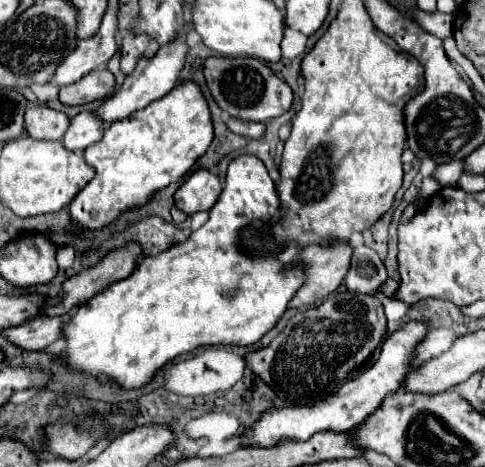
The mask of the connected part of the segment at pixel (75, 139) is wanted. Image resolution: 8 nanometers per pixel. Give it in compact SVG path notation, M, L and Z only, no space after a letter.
M83 110L71 120L69 130L63 136L63 144L67 150L85 150L87 146L95 144L103 136L105 122L97 120L97 114L91 110Z

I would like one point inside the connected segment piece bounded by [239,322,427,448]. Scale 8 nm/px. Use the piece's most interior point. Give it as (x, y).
(357, 398)

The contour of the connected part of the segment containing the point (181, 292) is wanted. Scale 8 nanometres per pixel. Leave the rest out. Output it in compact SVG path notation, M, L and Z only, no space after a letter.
M241 154L227 168L225 188L209 212L209 220L183 242L169 246L159 256L145 256L129 278L109 284L105 292L77 306L65 324L67 348L61 352L67 364L93 376L107 374L123 388L139 388L169 360L213 342L259 342L285 314L289 300L305 282L305 268L283 264L273 256L249 256L239 246L241 230L251 224L273 222L279 216L279 196L265 164L251 154Z

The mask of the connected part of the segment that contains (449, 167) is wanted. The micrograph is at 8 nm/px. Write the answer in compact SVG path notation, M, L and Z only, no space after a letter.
M451 160L449 164L437 166L433 176L441 182L441 186L455 186L465 170L465 160Z

